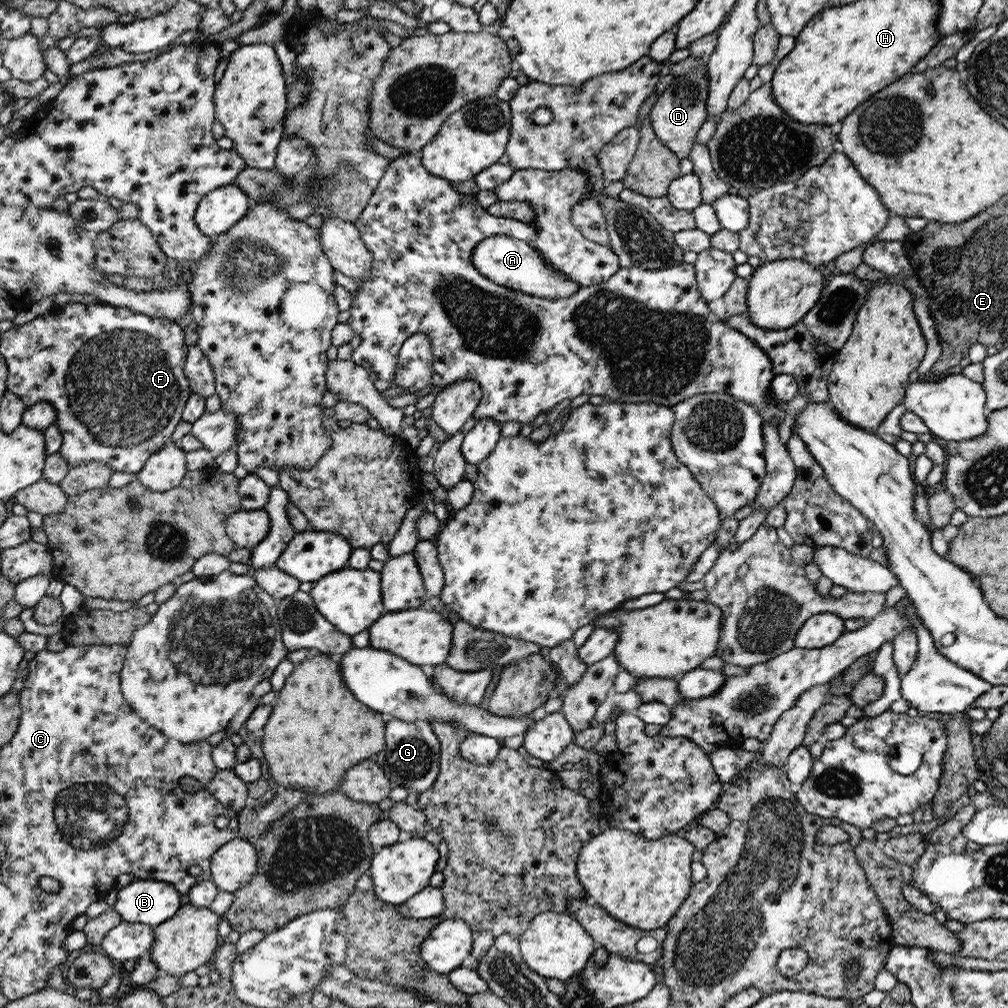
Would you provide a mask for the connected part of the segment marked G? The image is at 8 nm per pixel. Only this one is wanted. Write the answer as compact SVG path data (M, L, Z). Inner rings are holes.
M392 718L385 724L386 747L378 754L378 758L374 758L374 762L378 760L378 765L390 780L392 788L402 786L414 793L428 790L438 776L441 756L441 744L432 730L432 725L422 720L404 722L400 718Z

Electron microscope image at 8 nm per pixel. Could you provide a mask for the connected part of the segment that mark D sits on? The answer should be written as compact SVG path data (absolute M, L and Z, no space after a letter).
M705 65L687 75L678 76L660 94L649 112L650 123L652 123L656 137L666 144L666 147L670 148L670 151L674 152L674 155L680 160L689 159L700 127L708 117L708 109L706 109L708 84L710 84L710 79L708 79Z

